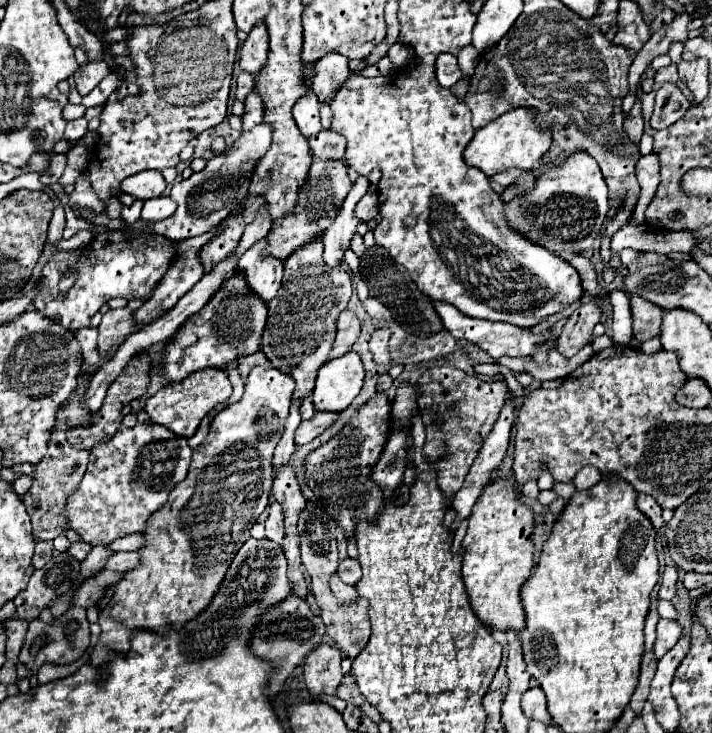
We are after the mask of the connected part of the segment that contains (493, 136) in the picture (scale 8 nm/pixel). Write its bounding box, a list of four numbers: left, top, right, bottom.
[464,108,552,176]

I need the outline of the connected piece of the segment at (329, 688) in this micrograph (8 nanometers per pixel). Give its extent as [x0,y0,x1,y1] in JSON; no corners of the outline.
[304,646,344,698]

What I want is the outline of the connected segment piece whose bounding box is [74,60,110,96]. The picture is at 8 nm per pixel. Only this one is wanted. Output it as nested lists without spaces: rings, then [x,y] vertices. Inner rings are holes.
[[[100,60],[100,62],[88,62],[80,68],[80,72],[76,74],[74,82],[76,82],[76,88],[80,92],[80,96],[86,96],[88,92],[92,92],[102,78],[108,76],[108,64],[106,60]]]

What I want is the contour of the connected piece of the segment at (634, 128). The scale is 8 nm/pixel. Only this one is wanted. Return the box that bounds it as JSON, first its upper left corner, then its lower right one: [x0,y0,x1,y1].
[624,100,644,144]

